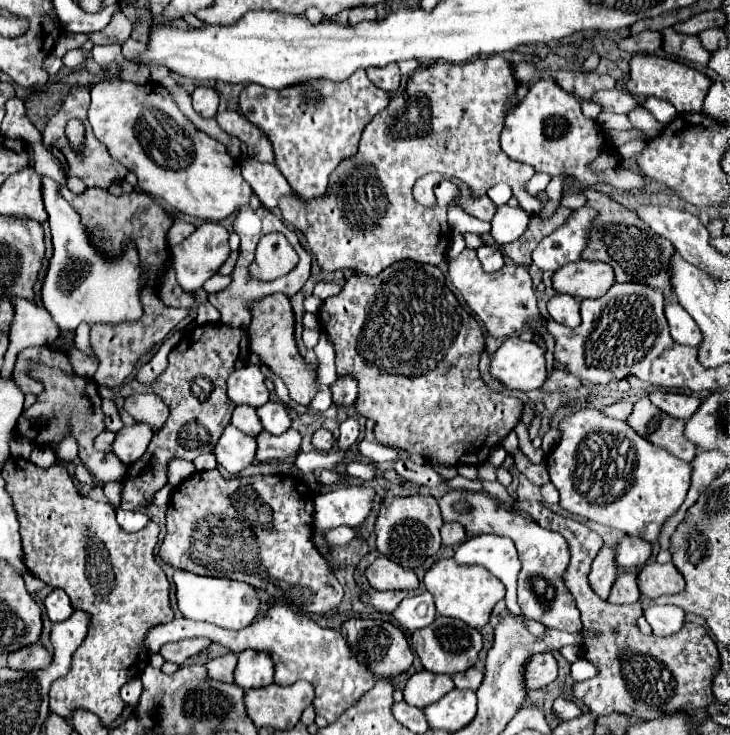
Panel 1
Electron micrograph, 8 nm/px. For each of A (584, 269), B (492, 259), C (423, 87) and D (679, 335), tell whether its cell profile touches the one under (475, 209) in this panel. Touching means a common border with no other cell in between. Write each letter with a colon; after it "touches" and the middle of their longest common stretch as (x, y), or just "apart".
A: apart
B: apart
C: touches (467, 188)
D: apart

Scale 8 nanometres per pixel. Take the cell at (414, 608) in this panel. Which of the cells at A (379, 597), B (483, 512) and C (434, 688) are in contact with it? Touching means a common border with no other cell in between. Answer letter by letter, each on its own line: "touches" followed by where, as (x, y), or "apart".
A: touches (400, 602)
B: apart
C: apart

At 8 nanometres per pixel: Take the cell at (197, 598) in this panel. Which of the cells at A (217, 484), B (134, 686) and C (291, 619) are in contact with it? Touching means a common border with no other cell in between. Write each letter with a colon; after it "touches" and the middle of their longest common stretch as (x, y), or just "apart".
A: touches (218, 577)
B: apart
C: touches (217, 625)

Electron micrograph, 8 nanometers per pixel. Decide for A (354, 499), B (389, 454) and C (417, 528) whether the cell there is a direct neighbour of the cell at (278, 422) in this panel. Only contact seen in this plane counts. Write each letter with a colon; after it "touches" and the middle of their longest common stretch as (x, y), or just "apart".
A: apart
B: apart
C: apart

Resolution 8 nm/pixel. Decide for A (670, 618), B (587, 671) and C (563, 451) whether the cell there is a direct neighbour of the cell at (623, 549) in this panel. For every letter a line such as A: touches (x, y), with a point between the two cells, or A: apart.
A: apart
B: apart
C: touches (639, 538)

